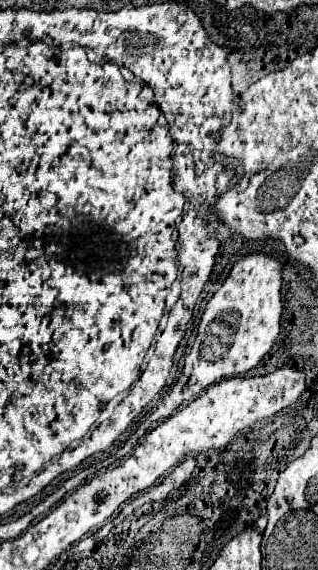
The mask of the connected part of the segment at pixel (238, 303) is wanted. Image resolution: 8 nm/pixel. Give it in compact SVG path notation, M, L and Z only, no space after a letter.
M249 253L233 265L221 289L207 303L191 353L184 359L181 376L175 388L162 398L163 403L152 413L152 421L168 418L181 404L185 405L183 403L191 401L217 381L243 375L261 363L281 331L281 283L281 263L269 255Z

